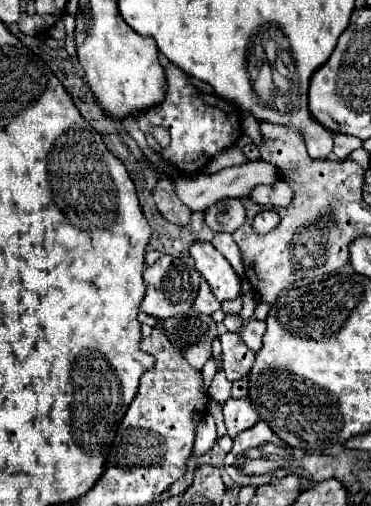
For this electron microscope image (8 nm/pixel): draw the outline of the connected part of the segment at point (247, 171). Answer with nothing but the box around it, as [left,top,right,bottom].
[175,160,281,210]

